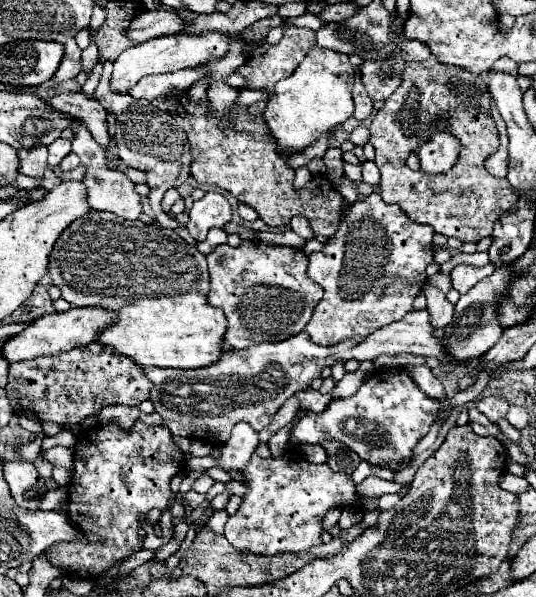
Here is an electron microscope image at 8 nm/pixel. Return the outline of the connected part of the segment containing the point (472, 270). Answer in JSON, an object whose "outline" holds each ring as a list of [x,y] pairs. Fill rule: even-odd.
{"outline":[[[489,263],[485,267],[473,267],[473,265],[457,265],[451,271],[451,281],[453,281],[453,289],[457,289],[459,293],[467,293],[477,281],[489,277],[495,271],[495,265]]]}

